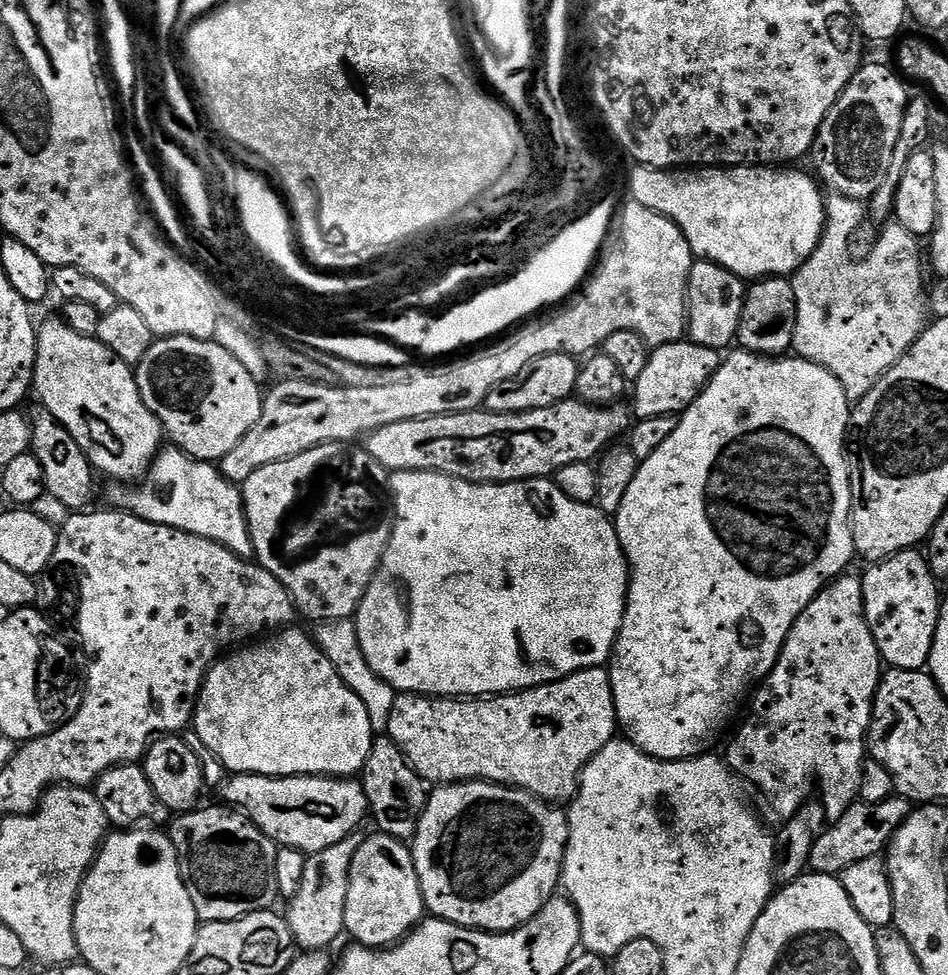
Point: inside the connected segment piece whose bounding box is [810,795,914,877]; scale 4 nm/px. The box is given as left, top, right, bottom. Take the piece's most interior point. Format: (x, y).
(865, 831)

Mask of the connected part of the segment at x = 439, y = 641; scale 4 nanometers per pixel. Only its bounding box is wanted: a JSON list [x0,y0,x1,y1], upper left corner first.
[354,472,630,698]

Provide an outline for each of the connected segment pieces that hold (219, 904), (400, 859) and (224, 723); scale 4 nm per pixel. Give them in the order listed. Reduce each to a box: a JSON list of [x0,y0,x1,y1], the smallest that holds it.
[[170,806,281,923],[344,835,426,949],[194,626,374,778]]

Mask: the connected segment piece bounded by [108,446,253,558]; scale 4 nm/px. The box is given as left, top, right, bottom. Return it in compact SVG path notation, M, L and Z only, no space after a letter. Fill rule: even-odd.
M175 446L161 447L160 453L148 467L146 475L135 486L124 482L109 483L108 500L113 509L121 512L131 512L133 516L146 522L154 522L162 526L177 528L183 532L194 534L198 538L210 538L219 544L225 544L234 554L245 558L253 555L252 539L248 533L248 523L244 513L244 497L237 485L229 482L222 475L215 463L206 460L196 460Z

